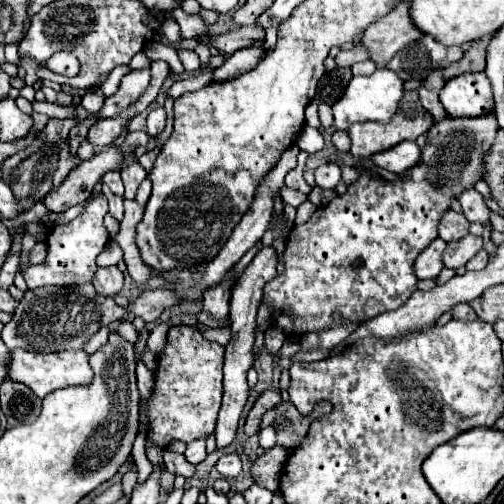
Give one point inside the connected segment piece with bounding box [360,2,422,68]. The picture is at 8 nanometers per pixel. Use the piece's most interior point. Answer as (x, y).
(389, 34)

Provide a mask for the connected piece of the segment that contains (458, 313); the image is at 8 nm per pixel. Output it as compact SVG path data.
M458 304L450 312L452 312L454 320L462 320L462 322L464 320L476 320L476 314L474 314L474 310L468 304Z

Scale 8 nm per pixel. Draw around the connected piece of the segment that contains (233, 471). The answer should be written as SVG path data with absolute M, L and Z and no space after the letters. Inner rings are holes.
M224 454L224 456L220 456L220 460L216 462L216 470L224 478L236 478L240 474L240 458L238 458L238 454Z

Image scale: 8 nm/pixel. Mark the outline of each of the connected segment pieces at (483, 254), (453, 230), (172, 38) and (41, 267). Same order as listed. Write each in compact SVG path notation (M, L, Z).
M480 250L480 252L466 264L466 270L482 270L486 264L488 264L488 252L486 252L486 250Z
M446 210L444 216L440 218L440 224L438 224L438 236L446 242L452 242L452 240L460 240L468 234L468 226L470 222L456 210Z
M166 18L164 22L162 22L162 34L164 34L164 38L166 38L166 42L168 44L172 44L172 46L178 46L180 42L182 42L182 38L180 38L180 28L178 28L178 24L174 24L174 20L170 20L170 18Z
M98 196L92 200L86 210L74 218L70 224L56 226L48 232L46 236L46 246L48 246L48 256L42 264L30 266L24 272L24 280L28 288L40 288L40 286L76 286L76 284L88 284L94 276L96 266L96 256L104 250L108 244L110 236L108 230L104 228L102 220L108 212L108 202L104 196Z

